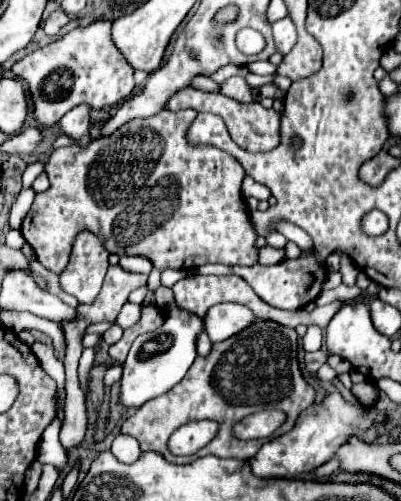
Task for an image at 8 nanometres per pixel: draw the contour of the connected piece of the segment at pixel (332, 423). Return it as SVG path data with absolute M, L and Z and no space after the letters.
M333 392L325 398L323 404L313 404L309 410L303 410L303 414L299 416L291 432L265 442L259 454L255 454L255 458L249 460L251 470L257 478L297 478L301 474L313 472L317 466L331 460L337 448L351 434L357 434L357 430L365 430L373 422L381 422L381 420L383 416L379 416L373 408L371 414L365 414L363 410L345 402L339 392Z

